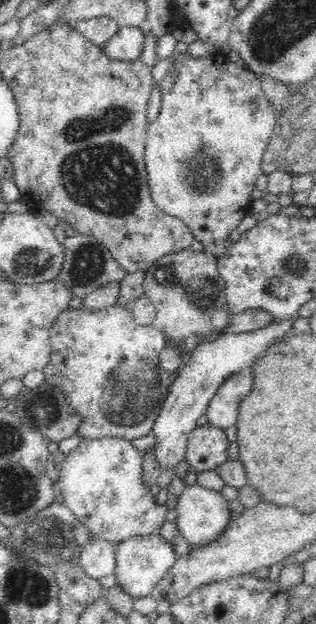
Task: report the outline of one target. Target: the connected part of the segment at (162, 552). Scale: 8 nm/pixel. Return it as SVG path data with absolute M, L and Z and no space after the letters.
M144 535L144 537L128 539L118 543L116 548L115 577L117 583L134 599L148 596L177 561L172 544L161 535Z

